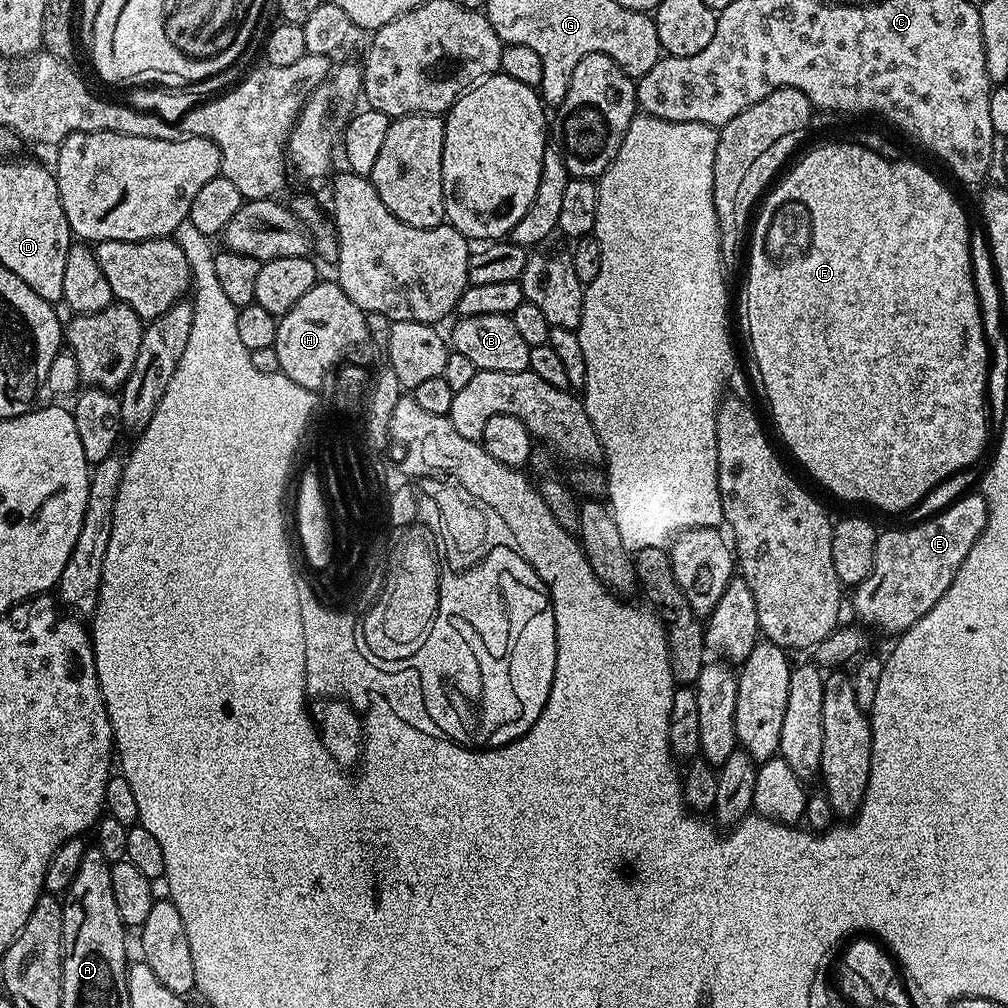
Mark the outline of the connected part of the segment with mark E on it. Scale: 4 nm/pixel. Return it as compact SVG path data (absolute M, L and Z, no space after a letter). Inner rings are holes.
M975 495L962 497L945 512L913 528L892 528L877 535L874 566L864 581L855 585L852 596L852 608L860 615L861 625L876 627L880 632L905 632L946 594L954 574L958 574L966 554L970 554L970 546L974 546L988 521L983 495Z

